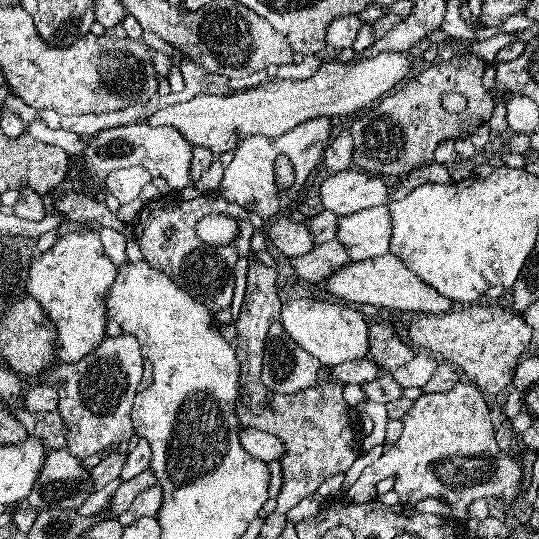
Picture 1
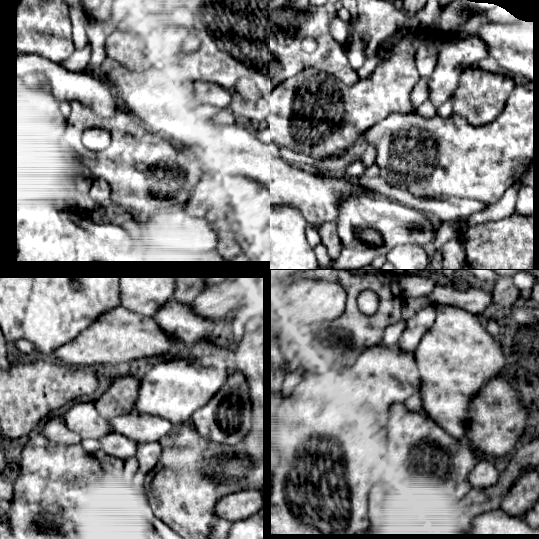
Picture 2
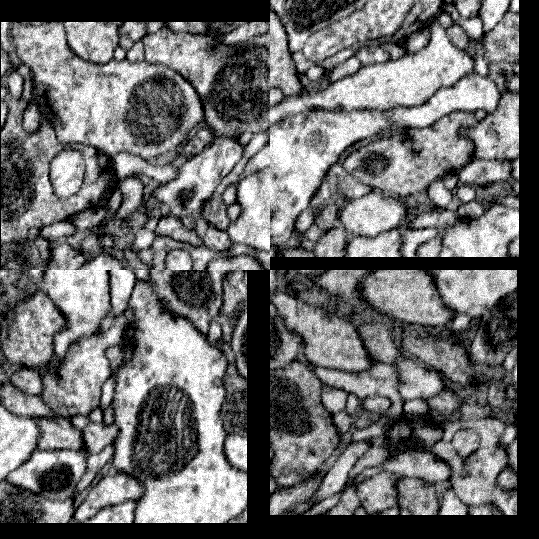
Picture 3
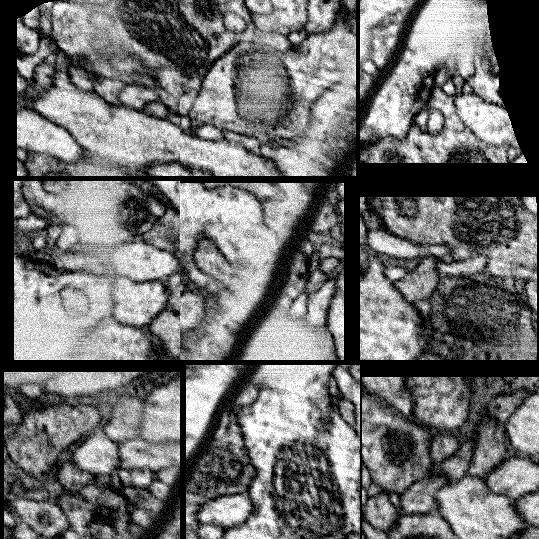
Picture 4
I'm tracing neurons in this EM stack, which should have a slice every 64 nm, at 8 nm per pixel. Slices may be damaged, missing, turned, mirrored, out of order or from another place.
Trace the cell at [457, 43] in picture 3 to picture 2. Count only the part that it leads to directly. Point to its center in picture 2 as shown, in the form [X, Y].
[119, 47]

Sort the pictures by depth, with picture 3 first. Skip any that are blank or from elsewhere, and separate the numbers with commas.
3, 4, 2, 1

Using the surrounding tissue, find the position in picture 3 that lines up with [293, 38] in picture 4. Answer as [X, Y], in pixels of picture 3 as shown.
[217, 31]

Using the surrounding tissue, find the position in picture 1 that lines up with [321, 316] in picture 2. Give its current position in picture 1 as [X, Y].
[214, 245]

